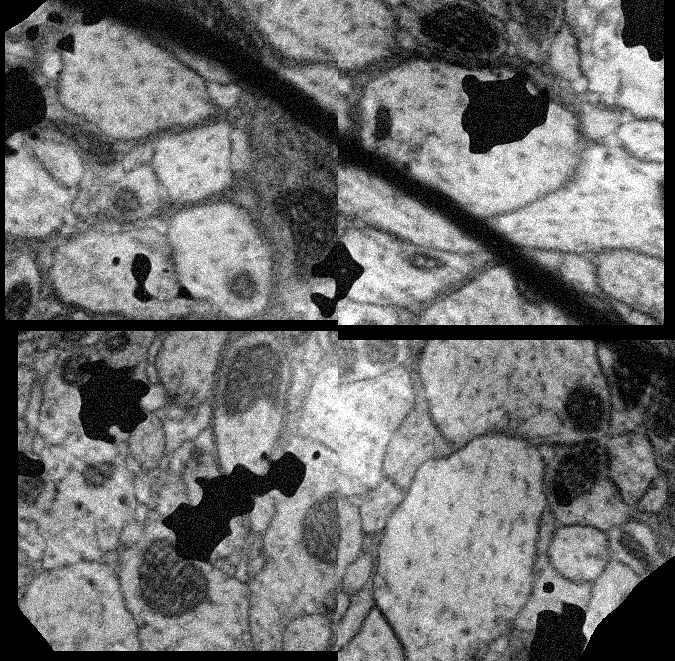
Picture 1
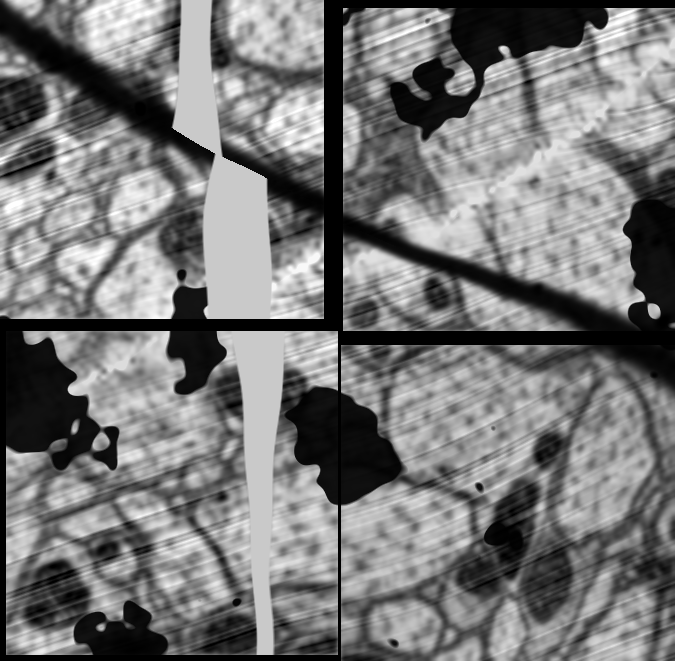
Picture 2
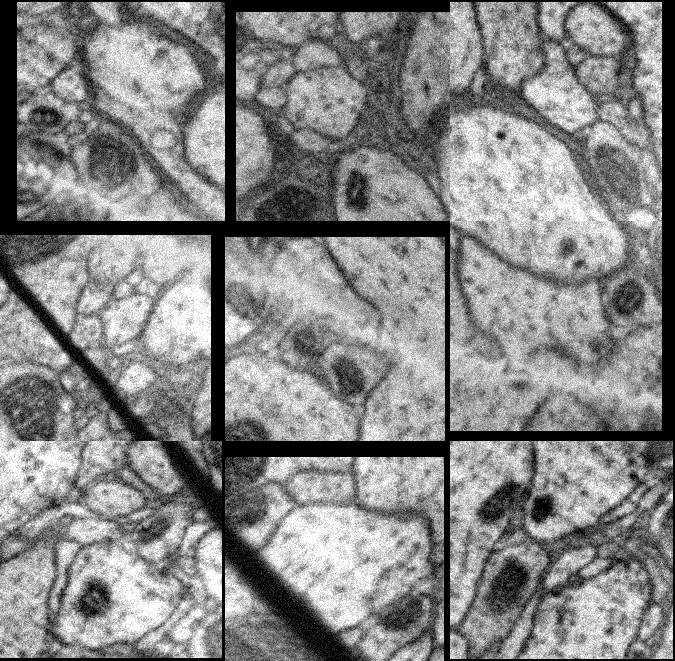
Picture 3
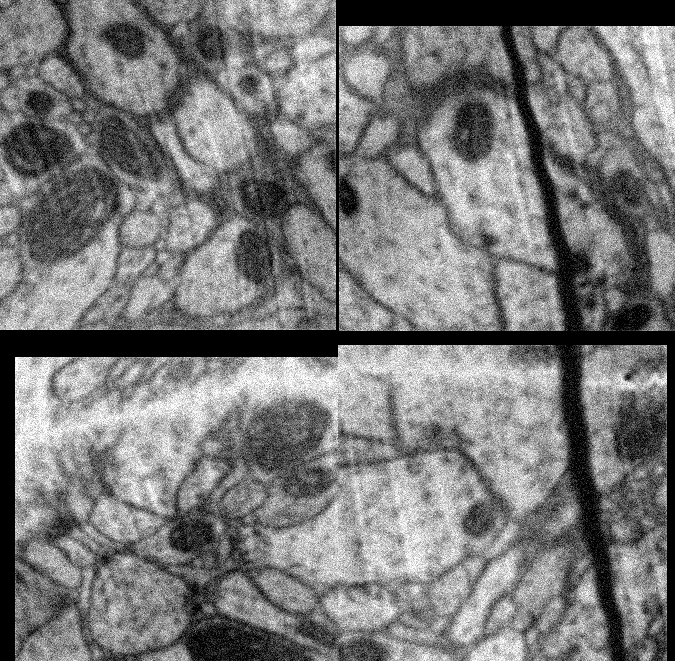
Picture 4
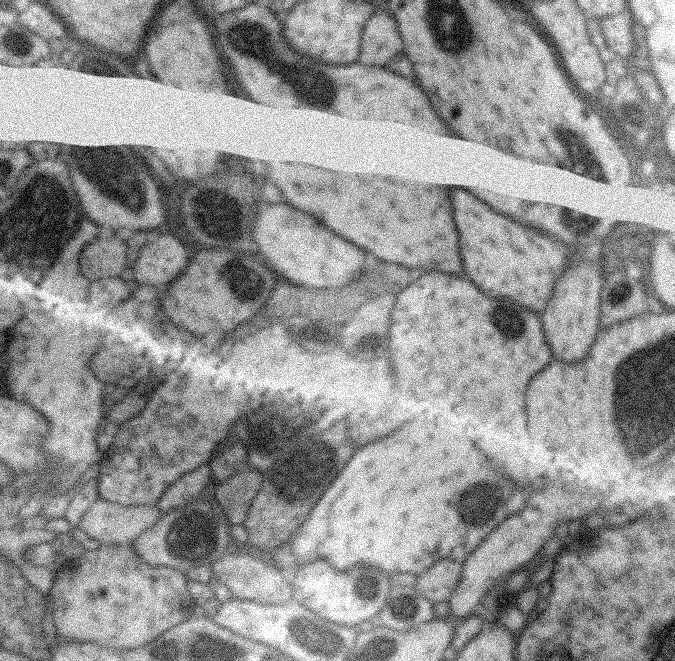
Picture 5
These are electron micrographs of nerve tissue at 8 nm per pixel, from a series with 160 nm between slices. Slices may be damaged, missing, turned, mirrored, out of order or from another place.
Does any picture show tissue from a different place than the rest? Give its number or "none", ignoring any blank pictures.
none

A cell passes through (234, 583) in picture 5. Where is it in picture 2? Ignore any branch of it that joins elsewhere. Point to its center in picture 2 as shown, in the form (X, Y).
(314, 611)

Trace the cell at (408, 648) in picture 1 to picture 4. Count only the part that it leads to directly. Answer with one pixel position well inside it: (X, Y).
(369, 523)

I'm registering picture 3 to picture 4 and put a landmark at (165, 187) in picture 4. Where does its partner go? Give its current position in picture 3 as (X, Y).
(155, 192)

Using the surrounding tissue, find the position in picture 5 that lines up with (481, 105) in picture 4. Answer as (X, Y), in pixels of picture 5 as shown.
(474, 32)

